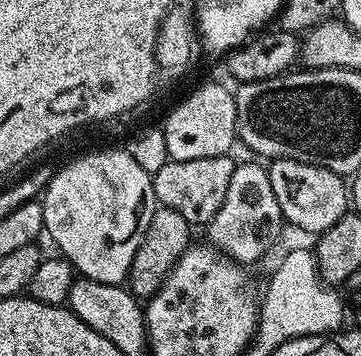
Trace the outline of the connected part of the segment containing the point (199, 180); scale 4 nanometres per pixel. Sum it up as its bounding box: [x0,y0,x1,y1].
[152,154,235,226]

